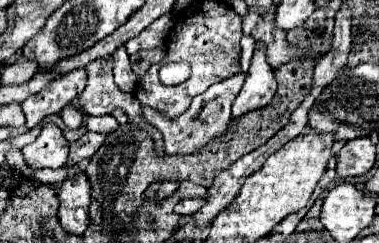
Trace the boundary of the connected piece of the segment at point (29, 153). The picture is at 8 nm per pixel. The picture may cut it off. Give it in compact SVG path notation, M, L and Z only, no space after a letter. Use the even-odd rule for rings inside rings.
M47 123L41 135L33 143L23 147L21 153L31 169L45 169L45 167L57 169L63 167L67 161L69 141L65 139L63 131L57 125Z

